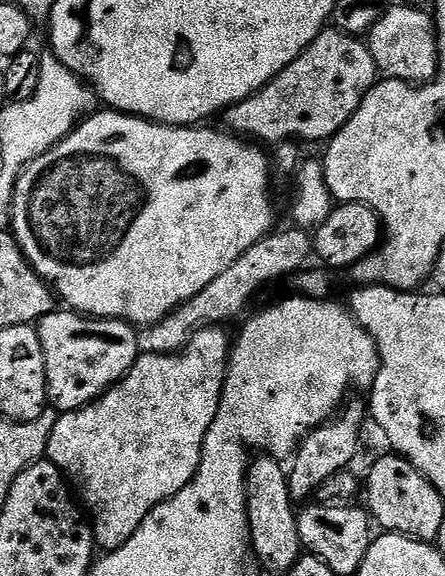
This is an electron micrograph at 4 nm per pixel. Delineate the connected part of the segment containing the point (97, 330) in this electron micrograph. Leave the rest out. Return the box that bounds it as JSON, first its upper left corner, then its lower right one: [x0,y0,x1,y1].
[37,308,141,414]

